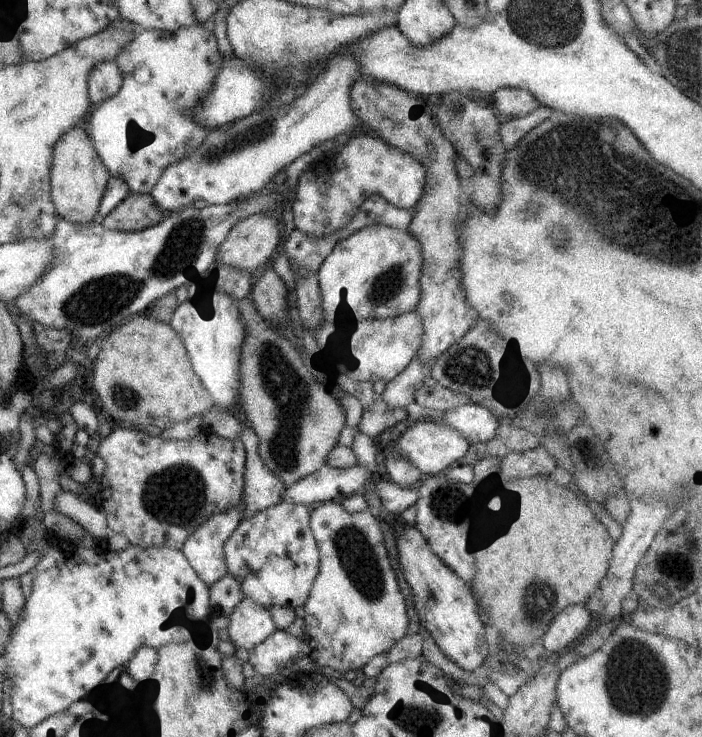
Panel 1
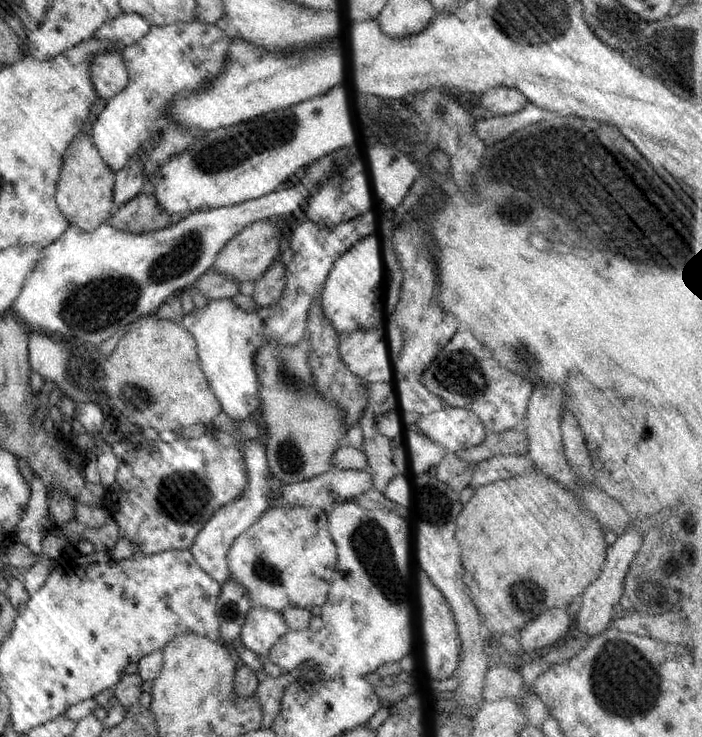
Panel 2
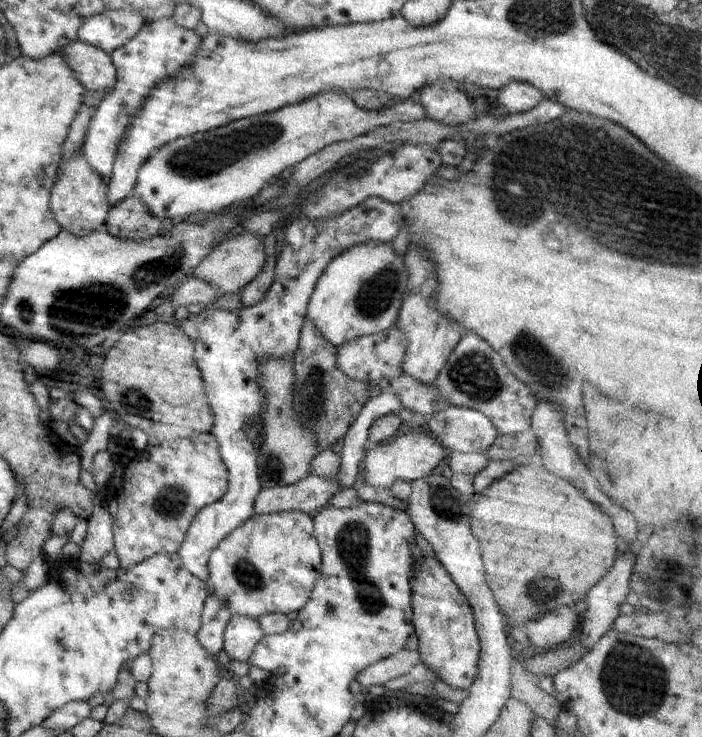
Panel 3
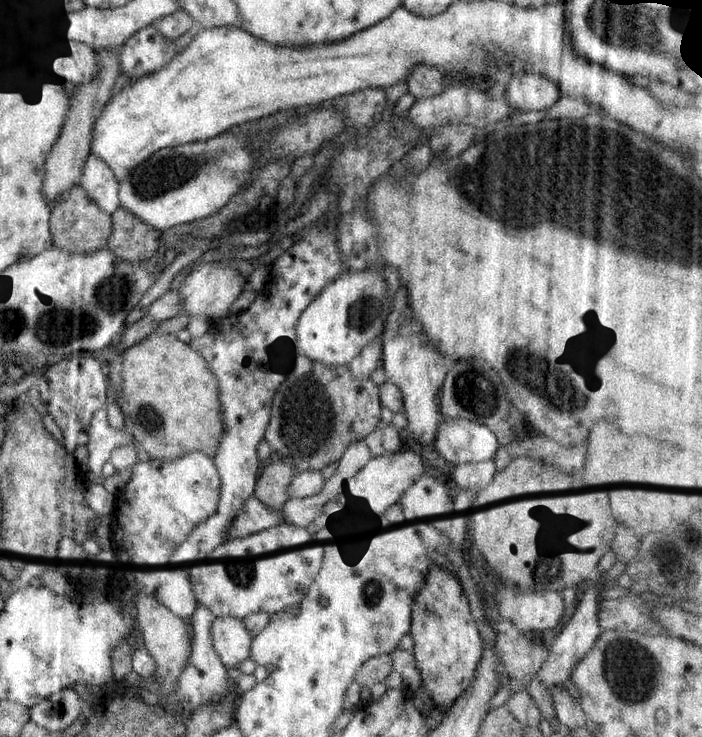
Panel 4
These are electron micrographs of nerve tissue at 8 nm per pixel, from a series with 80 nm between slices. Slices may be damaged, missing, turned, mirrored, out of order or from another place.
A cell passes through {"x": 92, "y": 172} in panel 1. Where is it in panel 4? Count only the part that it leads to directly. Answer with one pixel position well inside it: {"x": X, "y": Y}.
{"x": 78, "y": 225}

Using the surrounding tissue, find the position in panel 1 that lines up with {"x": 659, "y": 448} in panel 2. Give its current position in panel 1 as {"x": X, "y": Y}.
{"x": 666, "y": 447}

